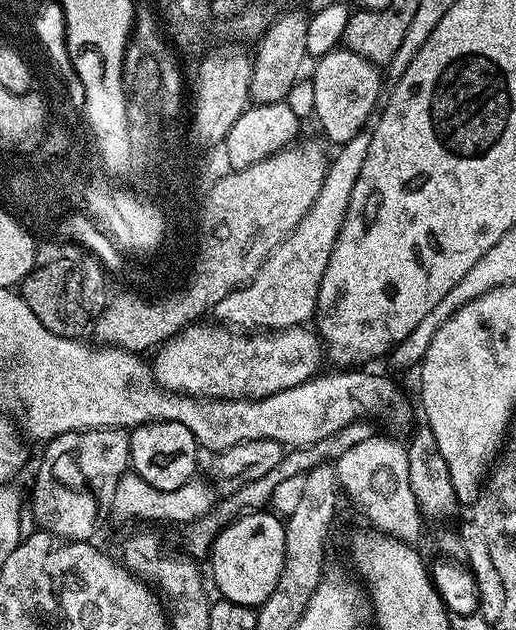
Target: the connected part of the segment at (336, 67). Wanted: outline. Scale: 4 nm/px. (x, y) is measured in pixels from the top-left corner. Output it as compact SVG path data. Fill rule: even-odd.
M339 48L317 59L318 66L312 74L315 86L315 110L313 117L322 125L321 133L335 144L348 142L362 130L367 129L370 117L375 117L379 109L378 97L382 94L382 78L378 75L379 67L364 60L351 50ZM375 109L375 112L374 112ZM326 134L327 135L326 135Z

